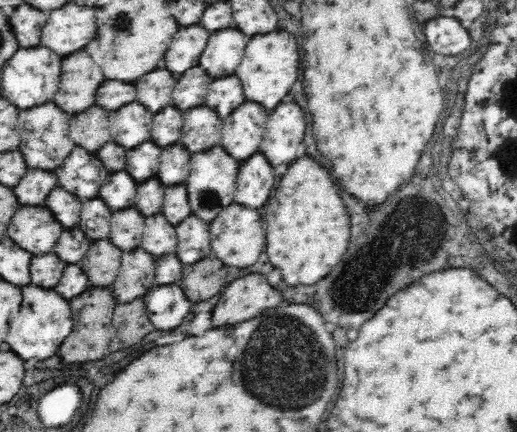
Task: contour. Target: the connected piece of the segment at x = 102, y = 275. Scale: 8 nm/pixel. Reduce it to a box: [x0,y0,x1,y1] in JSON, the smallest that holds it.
[80,241,122,288]

